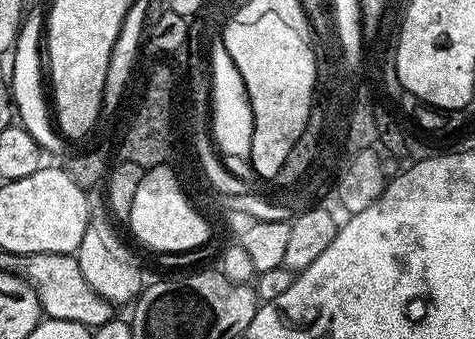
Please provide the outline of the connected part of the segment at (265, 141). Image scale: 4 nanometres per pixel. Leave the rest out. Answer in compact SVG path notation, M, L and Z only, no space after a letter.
M270 18L262 19L256 26L232 26L227 22L222 27L221 35L233 64L241 74L252 106L253 136L249 164L260 174L261 179L273 179L280 172L289 150L293 148L291 142L296 141L295 136L299 134L303 119L307 115L307 101L310 98L312 82L312 61L308 51L312 45L304 35L298 34L296 30L289 30Z

